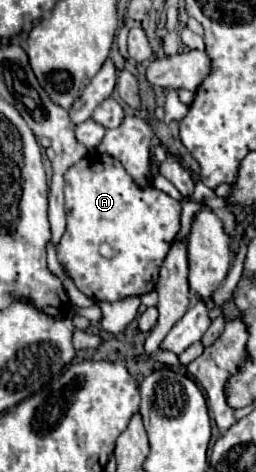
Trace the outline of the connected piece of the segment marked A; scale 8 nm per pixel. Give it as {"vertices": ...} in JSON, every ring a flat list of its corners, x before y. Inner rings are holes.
{"vertices":[[87,155,79,163,67,169,65,173,65,211,67,211,67,231,57,245,57,257,63,267,69,269,69,277,81,293,95,301,121,301,131,295,143,295,153,291,159,265,163,263,175,235,181,227,181,201,169,197,167,193,155,187,139,187,125,167,109,155],[107,243,113,251,113,257,101,255,101,245]]}

